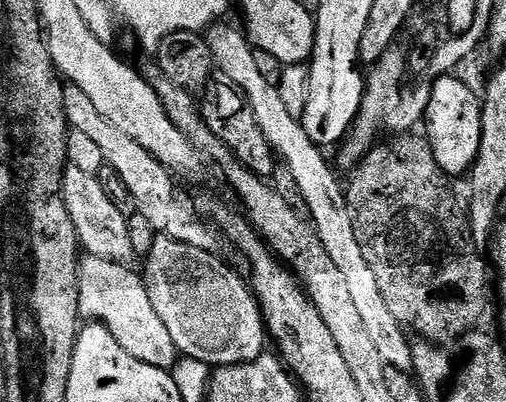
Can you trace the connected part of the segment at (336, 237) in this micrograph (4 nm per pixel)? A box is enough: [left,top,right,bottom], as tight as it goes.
[204,24,414,372]

